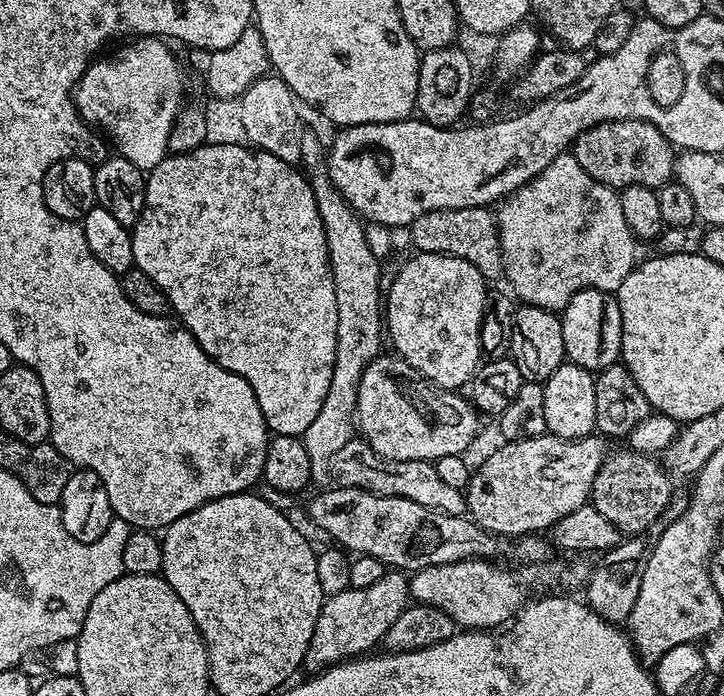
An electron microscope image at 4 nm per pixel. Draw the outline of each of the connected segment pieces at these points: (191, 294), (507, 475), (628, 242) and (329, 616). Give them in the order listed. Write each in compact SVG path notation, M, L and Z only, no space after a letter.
M203 144L189 152L165 156L157 168L147 173L144 181L144 209L131 229L134 246L134 265L166 294L168 307L175 319L202 346L215 364L246 378L258 398L269 433L277 436L303 437L315 425L318 410L330 390L330 378L334 374L335 347L337 345L338 309L334 298L334 278L328 261L327 236L323 220L319 216L319 204L307 175L299 167L280 161L274 154L247 147L243 144Z
M545 434L538 438L526 438L525 440L514 440L511 442L501 443L501 448L496 448L484 461L480 464L480 469L472 476L472 481L466 487L466 508L470 513L471 519L475 520L481 528L485 528L487 532L491 532L500 538L519 538L529 534L540 534L551 529L553 524L557 524L562 518L566 518L566 514L570 514L574 510L578 510L584 504L589 503L591 487L594 486L595 475L598 474L600 464L603 463L606 453L609 451L609 441L599 434L593 434L582 438L581 440L563 440L551 434Z
M571 154L554 158L542 174L511 196L504 197L494 215L496 230L500 234L503 279L508 279L519 303L529 308L545 308L548 312L559 313L572 301L574 294L587 288L615 294L638 263L638 241L626 222L626 214L622 214L620 192L590 178Z
M388 570L382 578L378 578L378 582L374 582L374 586L349 586L342 594L327 597L318 614L318 622L314 622L314 634L310 634L303 671L308 674L323 672L335 664L343 664L345 660L354 660L371 653L375 649L372 647L383 641L386 630L394 626L398 614L409 607L408 581L409 577L403 571Z

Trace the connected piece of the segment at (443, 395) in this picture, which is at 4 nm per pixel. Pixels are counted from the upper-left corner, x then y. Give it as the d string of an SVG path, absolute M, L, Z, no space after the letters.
M381 354L364 367L358 386L354 421L359 435L385 460L441 462L440 460L446 459L447 456L456 456L459 452L466 451L475 442L476 431L480 428L481 417L475 407L465 397L464 401L459 391L438 388L423 378L413 378L409 372L407 362L392 354Z

